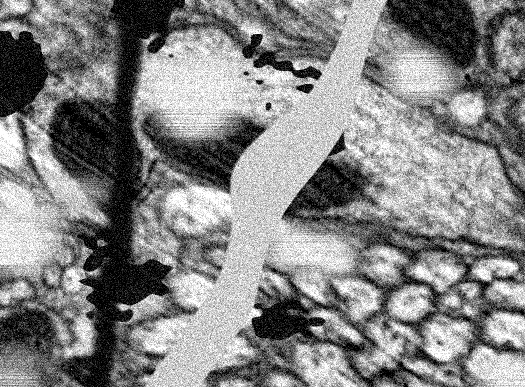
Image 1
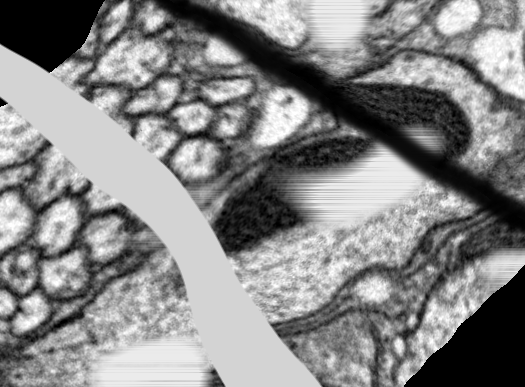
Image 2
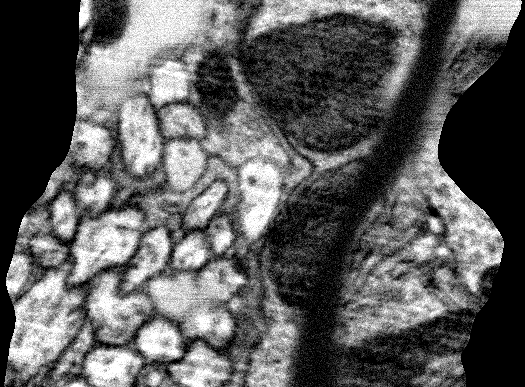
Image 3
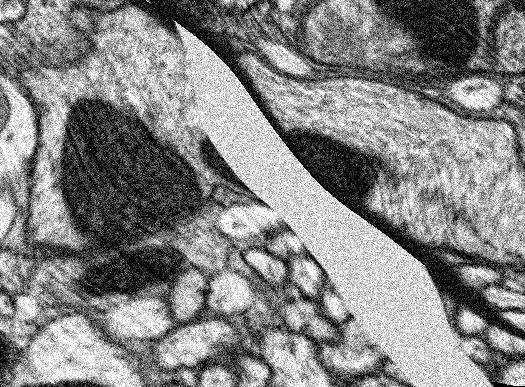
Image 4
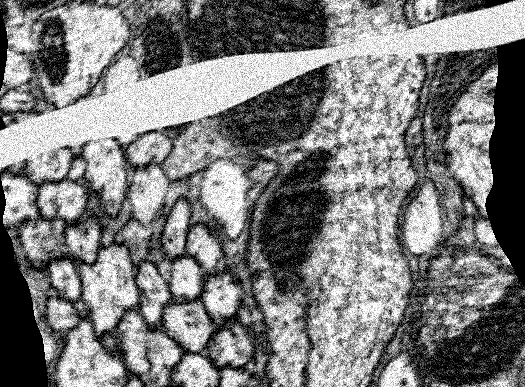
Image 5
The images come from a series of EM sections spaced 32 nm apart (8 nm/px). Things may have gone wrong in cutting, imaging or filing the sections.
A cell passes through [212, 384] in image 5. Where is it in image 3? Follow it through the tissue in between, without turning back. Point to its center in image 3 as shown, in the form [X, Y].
[158, 342]

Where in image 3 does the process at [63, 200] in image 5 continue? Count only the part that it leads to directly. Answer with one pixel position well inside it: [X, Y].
[88, 147]

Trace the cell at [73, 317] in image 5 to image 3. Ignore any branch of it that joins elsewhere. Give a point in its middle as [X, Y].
[48, 255]

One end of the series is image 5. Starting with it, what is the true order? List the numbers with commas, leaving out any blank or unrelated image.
5, 4, 2, 1, 3

